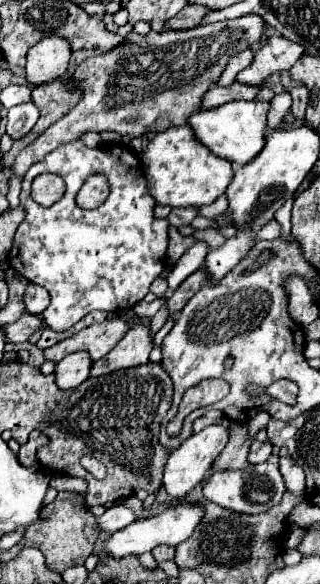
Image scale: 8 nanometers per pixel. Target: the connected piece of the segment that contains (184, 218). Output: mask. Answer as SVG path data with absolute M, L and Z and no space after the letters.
M173 208L167 216L167 222L175 228L181 228L181 226L189 226L195 216L197 216L197 208Z

